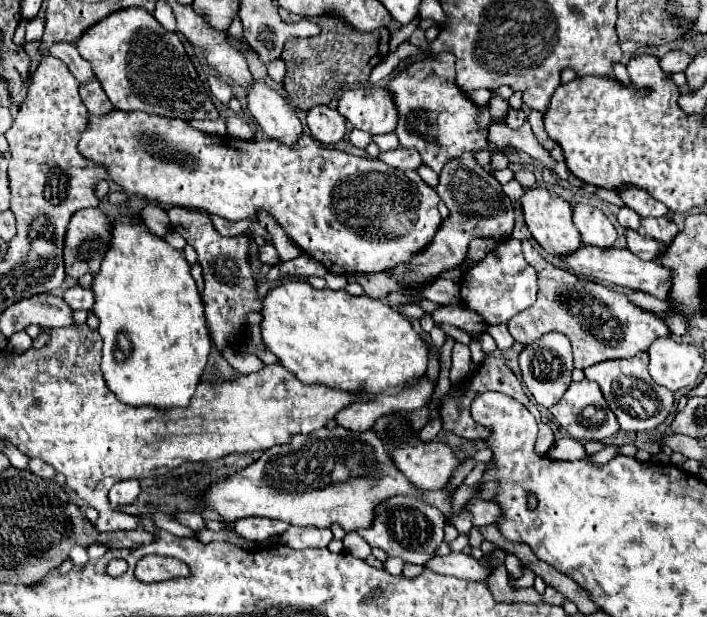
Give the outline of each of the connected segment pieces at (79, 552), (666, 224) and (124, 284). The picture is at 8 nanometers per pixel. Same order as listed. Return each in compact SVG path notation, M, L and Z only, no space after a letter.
M74 547L74 549L70 551L70 559L72 559L72 563L74 563L74 569L76 569L76 571L82 571L84 565L88 563L88 553L86 553L84 549Z
M658 217L658 219L642 219L640 227L638 227L638 233L644 235L644 237L650 237L650 239L656 239L664 245L668 245L676 233L678 233L678 227L672 219L668 217Z
M130 217L116 219L114 229L112 229L112 245L106 251L106 257L102 259L102 267L100 267L94 283L92 283L92 291L94 291L94 297L96 297L92 313L100 319L98 333L102 335L102 341L104 341L104 347L102 347L102 373L104 373L106 385L110 387L110 391L114 391L118 401L124 403L124 405L130 405L130 407L148 407L148 405L152 405L152 407L162 409L162 411L168 411L168 409L174 409L174 407L188 407L190 399L192 399L192 395L194 395L194 391L196 391L196 387L200 383L200 377L204 373L204 367L208 363L212 341L210 341L210 333L208 333L206 319L204 319L204 303L200 299L200 291L196 287L196 281L190 275L190 265L184 259L184 253L172 249L164 239L148 233L146 227L140 221L132 223Z

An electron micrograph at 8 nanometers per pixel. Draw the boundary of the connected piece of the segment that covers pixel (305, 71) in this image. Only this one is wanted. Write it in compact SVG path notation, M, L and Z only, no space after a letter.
M320 17L320 27L320 35L296 39L292 43L288 41L282 53L286 63L286 97L300 111L308 111L314 105L328 105L336 97L338 89L342 89L346 83L352 83L352 77L354 85L368 81L370 71L382 61L382 57L388 55L390 47L390 31L378 29L370 33L358 33L336 17Z

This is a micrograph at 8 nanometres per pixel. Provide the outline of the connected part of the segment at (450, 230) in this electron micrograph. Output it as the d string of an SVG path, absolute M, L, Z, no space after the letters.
M462 153L458 161L448 161L446 169L440 173L440 183L436 187L442 201L448 203L450 215L442 221L438 227L438 233L432 237L430 245L416 253L410 263L400 263L396 269L390 269L388 275L392 275L402 289L418 291L430 283L434 283L444 271L456 269L464 263L468 253L468 243L476 237L510 237L514 227L514 207L512 201L504 195L502 185L484 171L470 153Z

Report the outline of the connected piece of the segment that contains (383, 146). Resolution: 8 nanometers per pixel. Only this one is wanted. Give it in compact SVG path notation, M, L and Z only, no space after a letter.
M390 133L390 135L378 135L378 137L374 137L374 143L380 147L380 151L394 151L394 149L400 147L396 133Z

